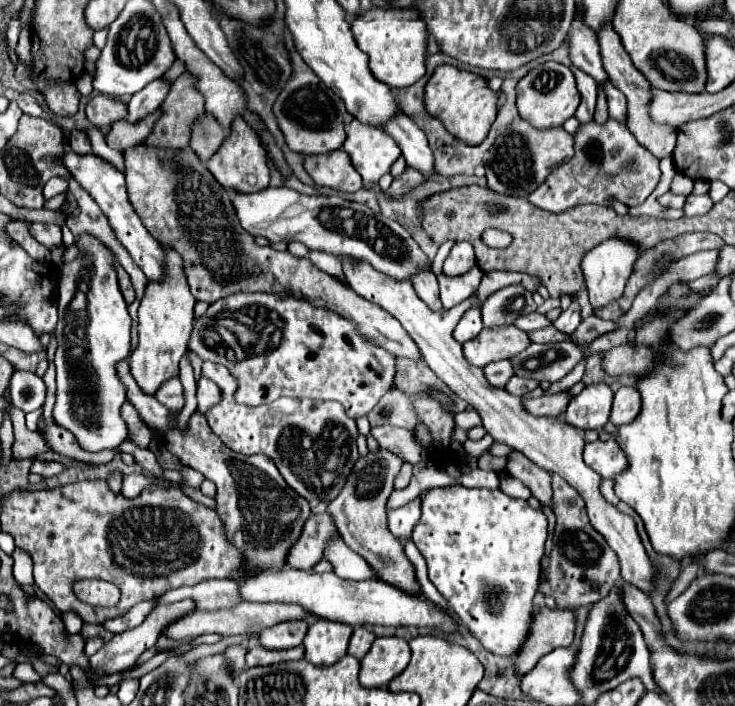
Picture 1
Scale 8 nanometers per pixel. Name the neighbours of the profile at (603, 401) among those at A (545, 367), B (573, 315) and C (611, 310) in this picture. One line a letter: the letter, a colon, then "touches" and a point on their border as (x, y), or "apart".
A: apart
B: apart
C: apart

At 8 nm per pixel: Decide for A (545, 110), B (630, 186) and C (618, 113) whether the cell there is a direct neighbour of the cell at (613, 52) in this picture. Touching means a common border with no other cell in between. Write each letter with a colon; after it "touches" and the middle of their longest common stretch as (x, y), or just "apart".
A: apart
B: touches (640, 143)
C: touches (623, 95)

